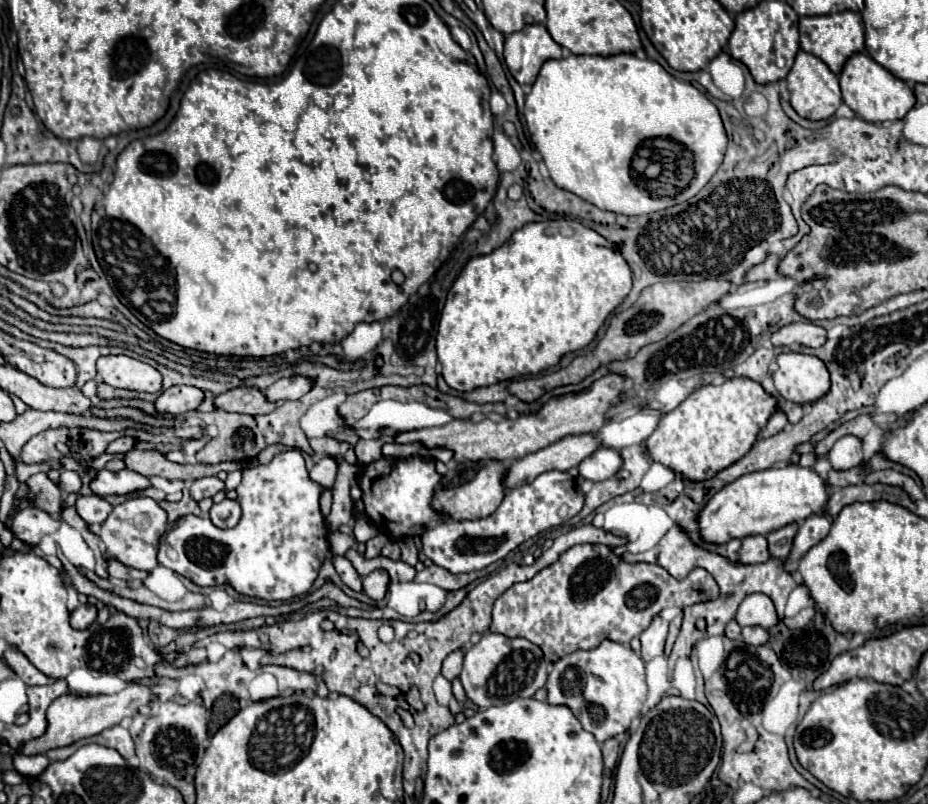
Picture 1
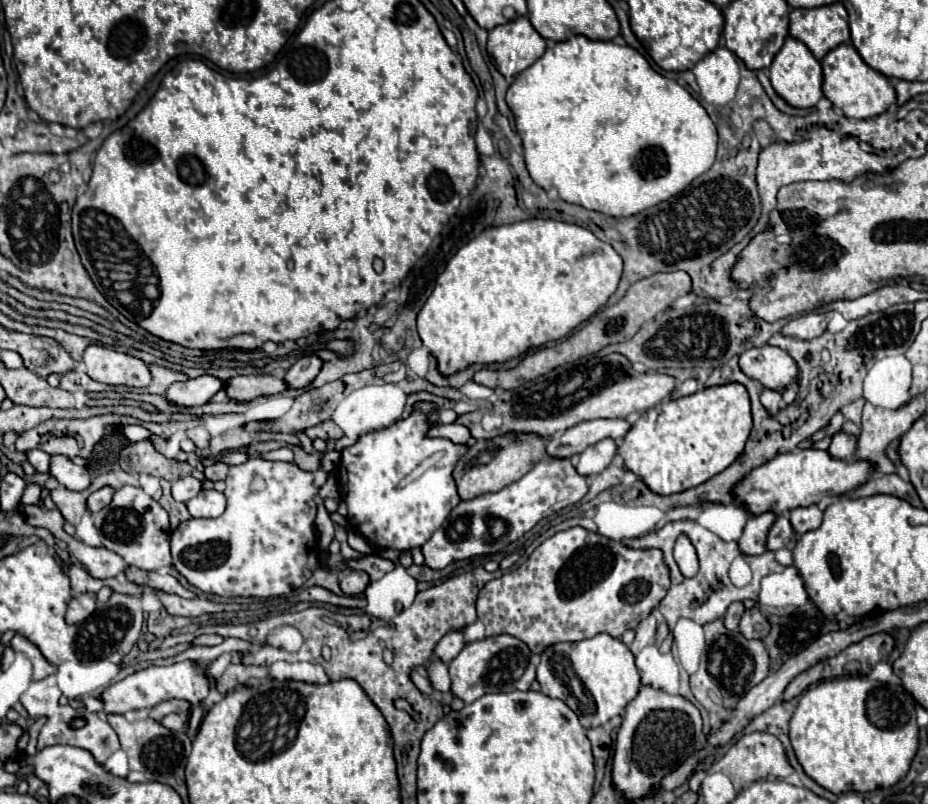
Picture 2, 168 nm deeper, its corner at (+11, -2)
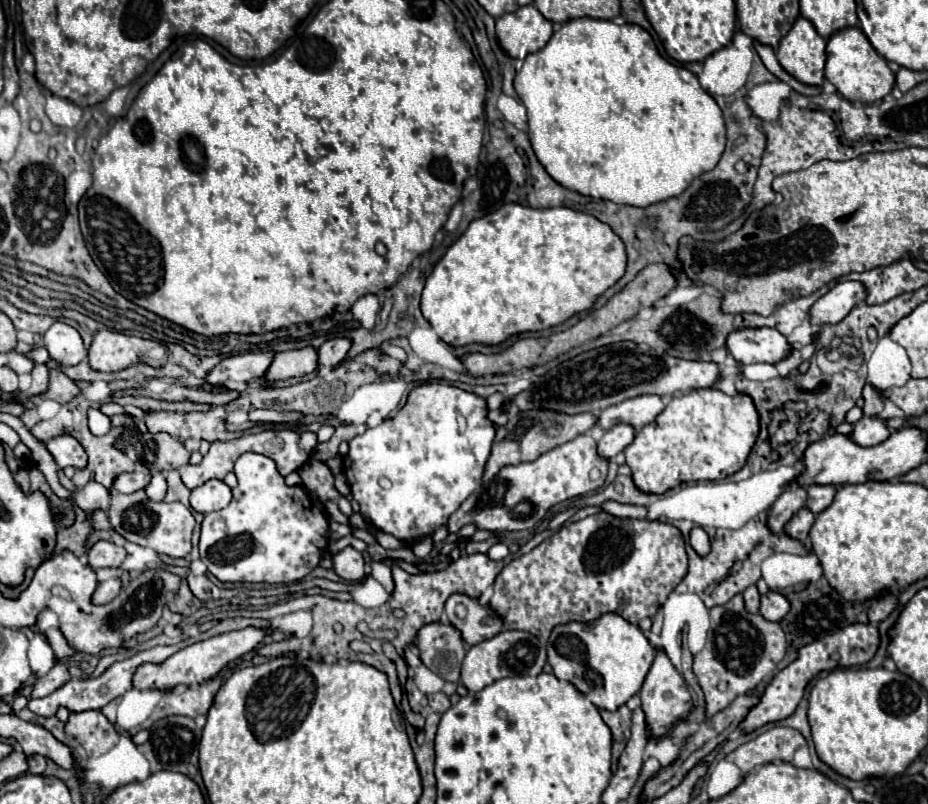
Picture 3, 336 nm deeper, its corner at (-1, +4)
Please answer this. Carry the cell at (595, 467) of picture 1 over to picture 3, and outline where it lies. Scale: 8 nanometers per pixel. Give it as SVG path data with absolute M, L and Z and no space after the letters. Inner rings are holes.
M616 424L616 426L612 426L602 436L602 440L598 442L600 456L604 456L604 458L616 456L618 452L622 452L634 440L634 436L636 436L636 432L634 432L634 428L630 424Z

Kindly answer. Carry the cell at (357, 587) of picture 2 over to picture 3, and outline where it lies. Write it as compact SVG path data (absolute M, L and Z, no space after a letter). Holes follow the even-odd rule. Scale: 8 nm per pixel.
M340 550L332 554L332 566L334 572L348 582L360 582L364 580L364 558L356 550Z

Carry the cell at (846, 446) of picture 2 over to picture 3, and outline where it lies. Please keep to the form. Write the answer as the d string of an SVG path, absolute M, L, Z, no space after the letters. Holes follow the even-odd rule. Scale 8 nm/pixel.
M862 416L852 430L852 438L854 442L860 442L860 446L876 446L884 442L888 436L890 436L888 424L880 418L870 418L870 416Z

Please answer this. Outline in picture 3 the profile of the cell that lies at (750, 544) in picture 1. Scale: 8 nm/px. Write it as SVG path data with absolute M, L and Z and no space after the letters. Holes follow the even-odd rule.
M788 486L780 498L770 508L768 526L772 530L784 530L786 522L806 504L806 488L804 486Z

